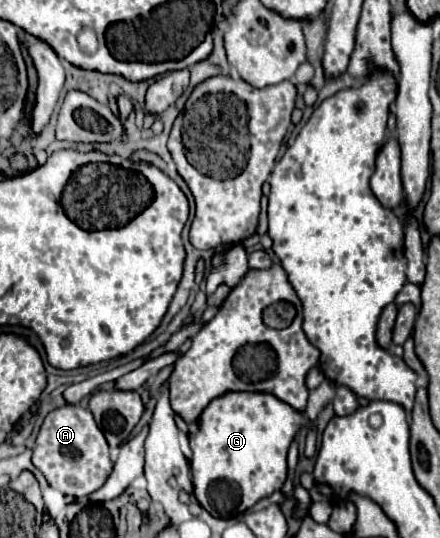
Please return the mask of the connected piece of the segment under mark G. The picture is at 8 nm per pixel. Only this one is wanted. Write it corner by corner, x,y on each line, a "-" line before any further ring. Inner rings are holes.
226,392
212,400
196,422
198,430
188,434
196,500
208,512
238,518
258,500
280,490
286,480
288,448
304,422
304,412
296,412
290,404
264,392

